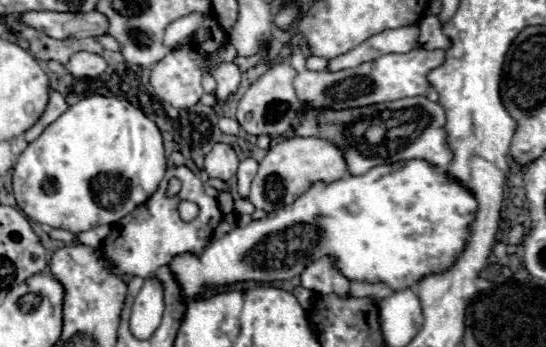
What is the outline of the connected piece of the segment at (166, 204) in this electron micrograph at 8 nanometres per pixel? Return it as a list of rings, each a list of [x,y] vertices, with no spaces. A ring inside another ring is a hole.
[[[186,166],[180,168],[168,168],[164,180],[160,182],[158,190],[150,200],[134,208],[126,218],[122,218],[118,224],[112,224],[110,236],[102,244],[104,258],[114,266],[114,272],[122,276],[148,276],[150,272],[156,272],[160,266],[170,264],[172,258],[180,254],[194,254],[200,256],[204,248],[212,240],[212,232],[222,220],[219,204],[216,198],[206,196],[204,184],[198,173],[190,172]],[[172,178],[178,178],[182,182],[182,190],[174,196],[166,196],[166,188]],[[180,200],[192,200],[200,206],[200,214],[192,222],[184,222],[178,216],[178,202]]]

